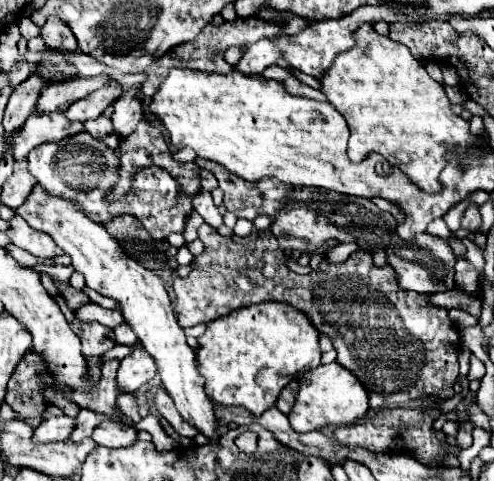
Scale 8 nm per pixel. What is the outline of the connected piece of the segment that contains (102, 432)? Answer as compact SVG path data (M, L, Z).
M102 420L92 434L92 440L106 448L120 448L130 446L136 440L136 430L130 426L124 426L116 420Z

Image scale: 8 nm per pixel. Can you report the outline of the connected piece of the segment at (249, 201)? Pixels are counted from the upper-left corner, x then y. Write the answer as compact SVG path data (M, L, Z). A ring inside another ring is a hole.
M196 160L196 164L200 168L212 170L224 192L226 210L230 210L238 218L254 220L260 214L274 216L280 208L284 208L288 196L292 194L292 186L288 184L274 180L240 180L240 176L232 176L232 172L220 168L220 164L212 164L212 160Z

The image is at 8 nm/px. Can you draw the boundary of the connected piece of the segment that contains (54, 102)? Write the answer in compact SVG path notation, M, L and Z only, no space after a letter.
M100 74L96 78L72 78L64 82L54 82L48 88L42 90L42 96L38 98L38 112L62 112L72 102L88 96L88 92L102 88L108 82L106 74Z

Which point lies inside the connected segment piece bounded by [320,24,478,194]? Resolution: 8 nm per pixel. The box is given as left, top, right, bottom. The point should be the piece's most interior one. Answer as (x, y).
(392, 106)

